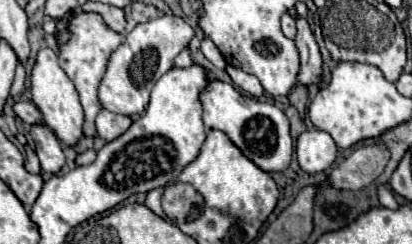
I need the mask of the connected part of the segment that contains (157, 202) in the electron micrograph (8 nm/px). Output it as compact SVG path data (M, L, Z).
M161 187L155 189L155 191L149 191L149 193L147 193L147 201L145 201L145 205L151 207L151 211L155 211L159 217L167 219L165 213L163 213L163 209L161 209L161 197L163 197L163 189L161 189Z

